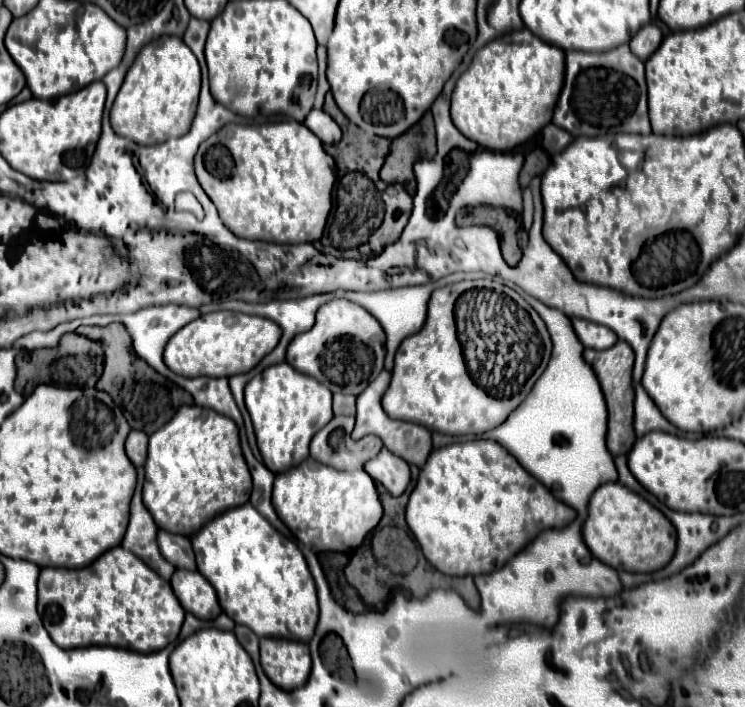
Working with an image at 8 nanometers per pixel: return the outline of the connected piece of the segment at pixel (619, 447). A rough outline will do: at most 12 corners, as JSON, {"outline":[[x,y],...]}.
{"outline":[[627,342],[585,350],[609,410],[613,456],[635,444],[635,354]]}

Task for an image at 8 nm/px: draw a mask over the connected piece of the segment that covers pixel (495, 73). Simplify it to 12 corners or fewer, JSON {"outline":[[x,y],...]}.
{"outline":[[529,30],[477,52],[453,124],[509,152],[551,124],[565,52]]}

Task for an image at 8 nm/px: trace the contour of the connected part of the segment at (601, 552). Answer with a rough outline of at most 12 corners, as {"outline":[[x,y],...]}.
{"outline":[[621,482],[589,500],[583,538],[615,570],[655,572],[671,522]]}

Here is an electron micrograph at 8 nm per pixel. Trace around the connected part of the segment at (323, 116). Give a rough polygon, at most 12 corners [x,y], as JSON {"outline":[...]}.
{"outline":[[313,108],[305,126],[325,144],[341,140],[341,128],[323,110]]}

